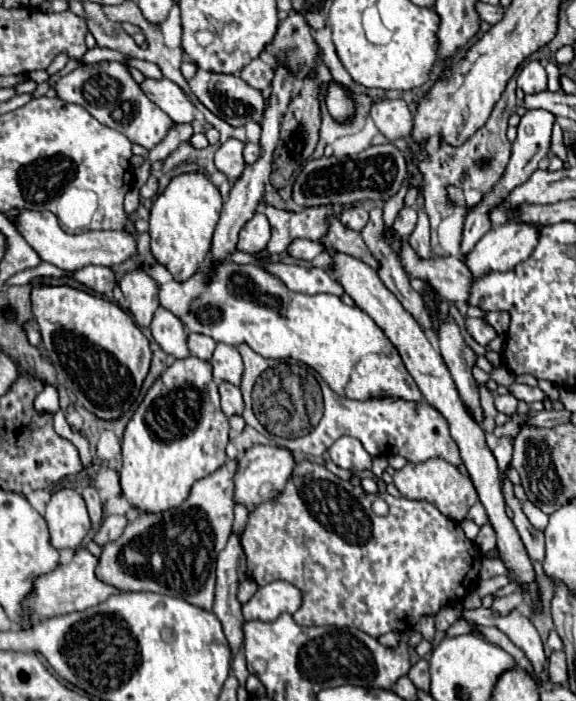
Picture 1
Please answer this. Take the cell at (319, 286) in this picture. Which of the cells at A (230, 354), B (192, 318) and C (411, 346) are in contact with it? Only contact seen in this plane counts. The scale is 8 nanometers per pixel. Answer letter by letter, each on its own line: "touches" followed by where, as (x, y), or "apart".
A: apart
B: touches (296, 291)
C: touches (337, 282)

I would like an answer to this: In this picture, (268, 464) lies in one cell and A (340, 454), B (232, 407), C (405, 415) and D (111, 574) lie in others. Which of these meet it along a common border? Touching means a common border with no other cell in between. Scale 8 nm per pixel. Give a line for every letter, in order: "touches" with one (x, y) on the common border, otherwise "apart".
A: apart
B: apart
C: touches (289, 449)
D: touches (233, 483)

